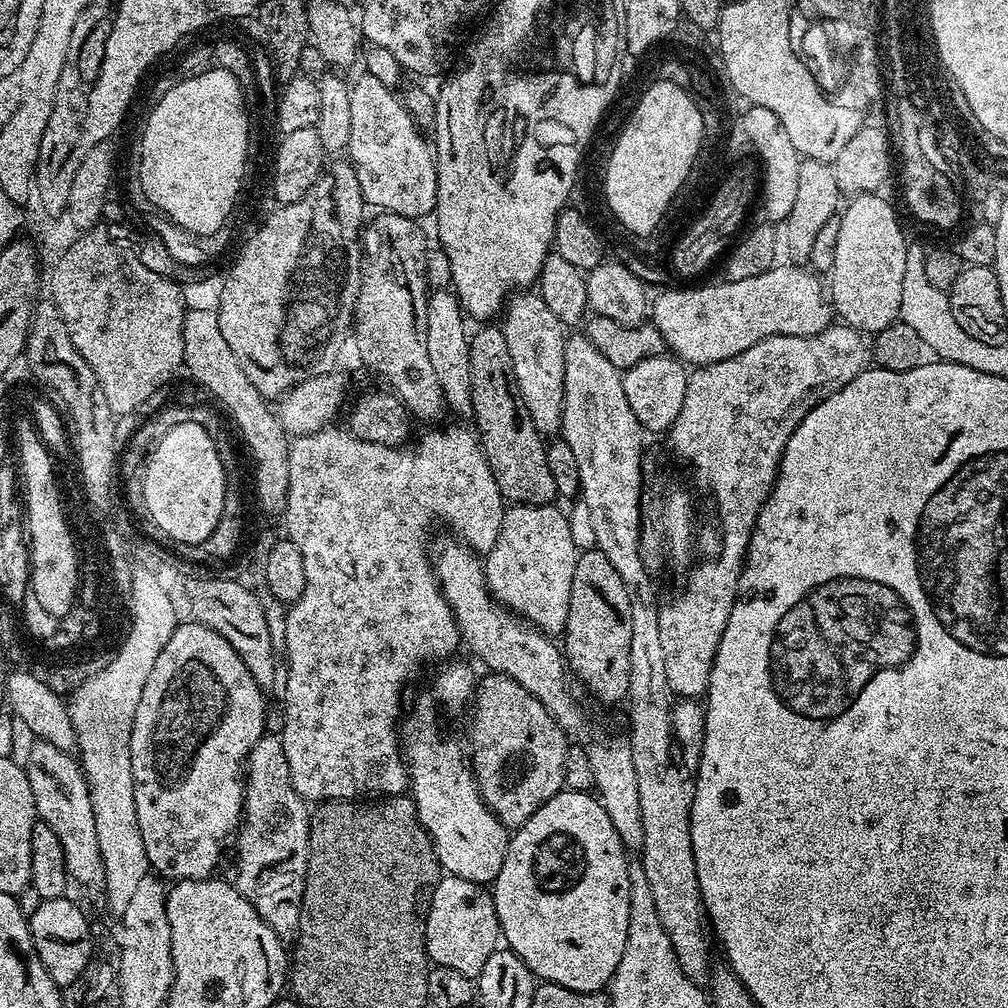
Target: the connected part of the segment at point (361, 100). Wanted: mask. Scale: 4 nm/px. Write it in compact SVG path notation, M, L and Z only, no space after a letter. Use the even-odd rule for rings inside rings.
M360 74L360 77L358 77L356 81L353 79L348 89L348 93L350 94L350 142L348 143L346 152L350 157L350 162L356 167L358 186L364 195L365 205L372 207L373 204L373 206L376 207L376 210L379 210L380 212L393 212L399 216L421 218L420 216L426 215L427 212L429 215L436 206L436 157L433 149L430 147L429 141L428 144L424 141L424 136L420 133L423 131L418 127L416 121L413 120L412 113L408 111L405 101L401 99L401 97L399 100L399 98L396 97L397 93L393 91L393 89L382 86L382 82L378 82L378 78L374 78L367 74Z

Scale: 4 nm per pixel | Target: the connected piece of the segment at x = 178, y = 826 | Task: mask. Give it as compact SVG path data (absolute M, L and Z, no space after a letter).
M195 622L177 623L174 634L170 634L170 642L162 646L162 654L158 654L158 662L154 662L154 670L150 670L150 678L146 678L146 686L142 686L142 698L138 698L138 710L134 712L134 722L130 730L130 770L134 774L134 810L138 814L138 830L142 833L142 846L146 846L148 867L153 873L167 878L169 881L206 880L213 875L216 863L220 860L220 843L231 837L239 829L244 810L244 780L246 761L250 750L261 736L264 728L264 696L265 693L250 678L250 670L246 670L246 662L238 658L238 650L222 638L214 630Z

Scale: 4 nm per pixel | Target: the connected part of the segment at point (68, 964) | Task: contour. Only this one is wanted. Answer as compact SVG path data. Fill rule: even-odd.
M62 895L53 900L41 900L38 910L28 917L32 950L57 986L67 986L86 970L94 947L90 920L84 917L83 910L74 901L68 899L67 895Z

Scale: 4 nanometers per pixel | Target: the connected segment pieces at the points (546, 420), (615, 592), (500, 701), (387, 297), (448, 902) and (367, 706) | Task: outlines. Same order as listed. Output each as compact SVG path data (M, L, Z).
M520 290L503 309L502 327L522 402L526 402L526 410L530 410L530 418L540 435L555 437L562 426L564 409L566 326L550 311L550 306L542 302L539 291Z
M597 548L583 549L575 562L562 646L573 675L576 674L606 704L621 703L627 697L630 680L631 605L632 600L625 590L625 583L619 577L618 570L611 565L610 558Z
M494 672L477 683L472 708L470 763L486 806L509 830L521 828L550 798L564 788L564 767L570 743L546 706L518 686L514 678Z
M378 214L373 215L362 229L360 289L358 290L356 311L354 313L354 344L356 340L356 352L360 355L361 362L370 371L377 372L389 384L385 385L395 395L399 396L400 400L407 406L409 413L417 421L432 420L428 422L436 422L436 419L444 412L446 399L439 388L437 375L434 374L433 367L426 364L426 358L429 358L429 355L426 354L426 348L420 348L420 344L418 344L418 340L414 336L414 328L412 328L412 320L410 320L410 300L408 300L406 290L402 288L402 282L398 282L396 276L394 276L394 268L392 268L392 260L390 260L392 258L390 248L388 248L388 244L384 244L384 240L380 242L378 230L370 230L370 226L374 226L374 222L378 222Z
M445 875L440 879L432 895L426 922L426 950L429 961L433 965L450 966L450 970L459 970L462 974L475 978L479 976L482 966L486 966L486 958L496 952L501 940L500 923L491 891L485 885L475 884L466 878Z
M452 424L452 425L450 425L450 426L449 426L449 428L448 428L448 429L446 429L446 430L445 430L445 432L439 432L439 430L438 430L438 429L436 429L436 426L432 426L432 427L429 427L429 428L432 428L432 429L430 429L430 430L429 430L429 432L424 432L424 433L422 433L422 434L421 434L421 436L420 436L420 437L418 437L418 436L419 436L419 435L417 435L417 436L416 436L416 437L415 437L415 439L413 439L413 440L412 440L412 441L411 441L411 443L409 443L409 444L408 444L408 445L407 445L407 446L401 446L401 447L399 447L399 448L391 448L391 447L390 447L390 446L382 446L382 445L381 445L381 444L375 444L375 443L374 443L374 442L366 442L366 441L365 441L365 440L363 440L363 439L362 439L362 438L358 438L358 437L357 437L357 436L353 436L353 435L352 435L352 433L351 433L351 432L349 432L349 431L347 431L347 430L345 430L345 429L344 429L344 428L343 428L343 427L340 427L340 428L341 428L341 429L340 429L340 428L336 428L336 427L337 427L337 426L329 426L329 427L327 427L327 428L323 428L323 429L322 429L322 430L318 430L318 431L317 431L317 432L311 432L311 433L310 433L310 434L306 434L306 435L305 435L305 436L298 436L298 437L295 437L295 439L293 439L293 440L292 440L292 441L291 441L291 444L290 444L290 447L289 447L289 449L288 449L288 469L289 469L289 470L290 470L290 486L289 486L289 487L288 487L288 497L287 497L287 498L286 498L286 506L285 506L285 507L284 507L284 510L283 510L283 513L282 513L282 521L283 521L283 520L284 520L284 528L285 528L285 530L286 530L286 531L288 531L288 532L285 532L285 533L286 533L286 536L287 536L287 539L290 539L290 540L292 540L292 541L293 541L293 542L294 542L294 546L298 546L298 550L302 550L302 566L306 566L306 590L302 590L302 598L298 598L298 599L297 599L297 600L296 600L296 601L295 601L295 602L294 602L294 603L293 603L293 604L292 604L292 605L291 605L291 606L290 606L290 607L289 607L289 608L288 608L288 609L287 609L287 612L288 612L288 617L286 617L286 618L285 618L285 620L284 620L284 652L285 652L285 654L286 654L286 655L288 655L288 677L286 677L286 678L285 678L285 680L284 680L284 677L283 677L283 680L282 680L282 688L283 688L283 684L284 684L284 729L282 729L282 730L280 730L280 729L279 729L279 732L278 732L278 735L279 735L279 737L280 737L280 741L281 741L281 742L282 742L282 746L283 746L283 747L284 747L284 749L285 749L285 750L286 750L286 762L290 762L290 778L291 778L291 779L292 779L292 785L293 785L293 786L294 786L294 790L295 790L295 791L296 791L296 793L297 793L297 794L298 794L298 795L300 795L300 796L301 796L301 797L302 797L302 799L303 799L303 800L305 800L305 801L306 801L306 802L323 802L323 801L325 801L325 800L354 800L354 799L357 799L357 798L364 798L364 797L368 797L368 798L383 798L383 797L385 797L385 796L399 796L399 795L401 795L401 794L404 794L404 793L407 793L407 792L408 792L408 791L409 791L409 788L410 788L410 785L409 785L409 783L408 783L408 766L407 766L407 763L406 763L406 761L405 761L405 759L404 759L404 757L403 757L403 755L402 755L402 740L401 740L401 737L400 737L400 736L399 736L399 735L398 735L398 725L399 725L399 724L400 724L400 723L401 723L401 720L402 720L402 711L401 711L401 712L400 712L400 695L402 695L402 694L403 694L403 692L404 692L404 684L408 684L408 683L410 683L410 682L411 682L411 680L412 680L412 679L414 679L414 678L415 678L415 676L416 676L416 675L418 675L418 674L419 674L419 672L420 672L420 667L422 667L422 666L423 666L423 664L436 664L436 663L437 663L437 664L436 664L436 665L439 665L439 664L440 664L440 663L441 663L441 662L444 662L444 661L447 661L447 660L448 660L448 659L449 659L449 658L452 658L452 657L448 657L448 658L447 658L447 656L452 656L452 655L454 655L454 654L455 654L455 652L456 652L456 647L457 647L457 648L458 648L458 649L459 649L459 648L460 648L460 647L461 647L461 644L462 644L462 641L461 641L461 639L460 639L460 631L459 631L459 630L458 630L458 626L457 626L457 625L456 625L456 619L455 619L455 618L454 618L454 614L453 614L453 613L452 613L452 611L451 611L451 610L450 610L450 606L449 606L449 605L448 605L448 603L447 603L447 602L446 602L446 598L445 598L445 597L444 597L444 595L443 595L443 594L442 594L442 590L441 590L441 589L440 589L440 583L438 583L438 581L437 581L437 580L436 580L436 574L435 574L435 572L433 572L433 571L432 571L432 561L431 561L431 559L430 559L430 548L429 548L429 545L428 545L428 544L427 544L427 543L426 543L426 544L425 544L425 545L424 545L424 539L426 539L426 538L427 538L427 536L428 536L428 527L430 527L430 526L431 526L431 524L432 524L432 519L436 519L436 520L441 520L441 522L442 522L442 523L444 523L444 524L449 524L449 526L450 526L450 527L452 527L452 528L453 528L453 529L452 529L452 528L449 528L449 529L451 529L451 531L452 531L452 532L453 532L453 533L455 533L455 535L456 535L456 536L457 536L457 537L459 537L459 539L460 539L460 540L461 540L461 541L463 541L463 543L465 543L465 544L467 544L467 545L468 545L468 547L469 547L469 548L471 548L471 549L472 549L472 551L473 551L473 553L476 553L476 554L487 554L487 553L488 553L488 551L489 551L489 550L491 550L491 549L492 549L492 547L493 547L493 546L494 546L494 542L498 542L498 530L502 530L502 518L503 518L503 517L504 517L504 514L505 514L505 511L506 511L506 501L505 501L505 499L504 499L504 495L502 495L502 494L501 494L501 492L500 492L500 491L499 491L499 490L498 490L498 482L494 482L494 474L493 474L493 473L492 473L492 471L491 471L491 470L490 470L490 466L489 466L489 465L488 465L488 463L487 463L487 462L486 462L486 458L485 458L485 457L484 457L484 451L482 451L482 450L481 450L481 448L480 448L480 442L479 442L479 439L478 439L478 437L477 437L477 435L476 435L476 433L475 433L475 431L473 431L473 429L472 429L472 428L471 428L471 427L468 427L468 428L459 428L459 426L458 426L458 425L456 425L456 424Z

